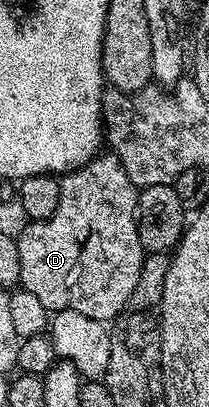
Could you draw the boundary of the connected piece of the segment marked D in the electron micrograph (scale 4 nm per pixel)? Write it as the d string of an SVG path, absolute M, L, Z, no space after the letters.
M99 153L85 163L82 167L77 167L74 171L67 171L60 179L60 205L56 205L56 213L52 217L27 222L22 235L17 236L18 252L20 253L20 283L28 293L36 293L36 298L40 300L40 305L44 305L47 312L56 311L75 311L84 313L84 317L101 319L103 321L113 321L117 319L118 314L124 309L128 297L132 297L132 289L136 289L136 281L140 281L140 269L144 252L140 245L140 233L138 232L138 193L139 188L124 173L124 165L113 153Z

